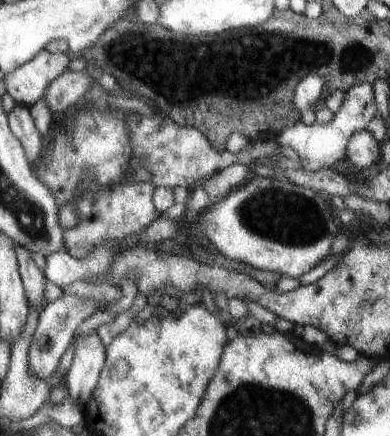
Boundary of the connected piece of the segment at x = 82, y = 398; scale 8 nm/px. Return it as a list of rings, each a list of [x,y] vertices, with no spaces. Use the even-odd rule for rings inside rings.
[[[97,330],[87,336],[77,337],[74,342],[73,362],[64,382],[68,397],[85,405],[95,390],[101,370],[105,367],[106,348]]]

